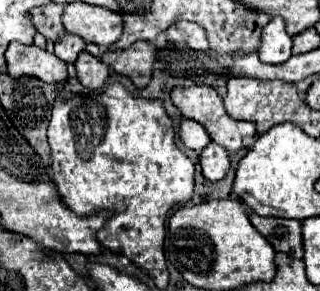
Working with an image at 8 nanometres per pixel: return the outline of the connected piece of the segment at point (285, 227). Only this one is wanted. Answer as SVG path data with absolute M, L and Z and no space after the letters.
M251 214L251 224L269 240L277 252L285 252L293 258L303 258L301 222L287 218L265 218Z

